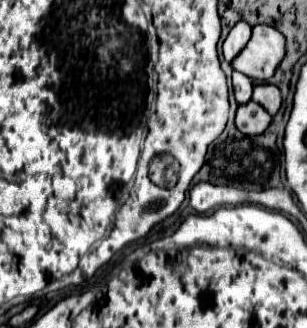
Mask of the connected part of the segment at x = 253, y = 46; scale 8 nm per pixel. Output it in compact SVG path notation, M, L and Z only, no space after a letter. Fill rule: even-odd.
M271 25L253 27L253 37L245 51L233 59L233 69L251 79L267 81L285 57L285 37Z

